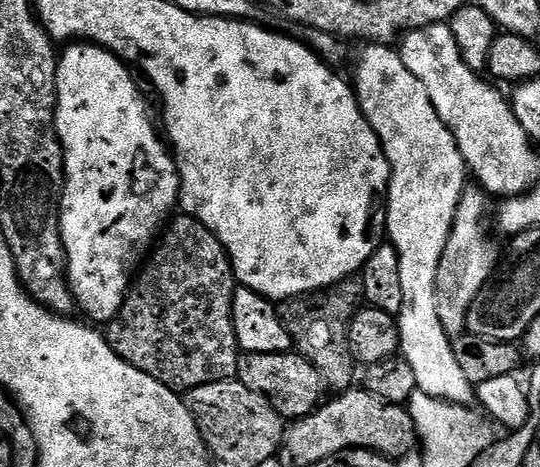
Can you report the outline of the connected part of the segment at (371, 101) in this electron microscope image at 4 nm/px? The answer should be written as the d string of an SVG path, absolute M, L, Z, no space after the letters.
M365 44L362 47L357 54L357 67L353 70L351 85L357 95L359 108L367 124L371 124L375 136L379 136L389 161L389 192L383 230L388 245L393 246L399 256L399 284L403 288L403 308L395 315L401 345L399 354L407 360L407 364L411 364L411 372L415 372L415 384L420 393L435 396L444 402L453 402L456 406L472 407L475 388L455 361L453 338L443 328L439 308L435 305L435 276L439 272L439 260L443 256L443 248L447 246L447 236L453 227L461 194L467 189L467 167L455 136L451 136L447 124L439 120L439 112L435 112L435 104L431 104L427 88L419 84L412 72L407 72L407 64L403 64L400 53L389 44Z

